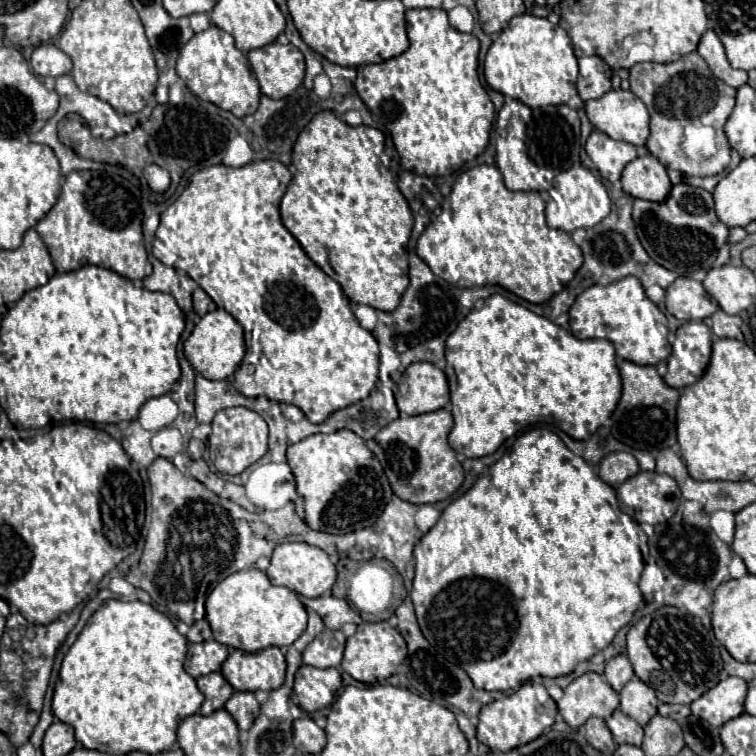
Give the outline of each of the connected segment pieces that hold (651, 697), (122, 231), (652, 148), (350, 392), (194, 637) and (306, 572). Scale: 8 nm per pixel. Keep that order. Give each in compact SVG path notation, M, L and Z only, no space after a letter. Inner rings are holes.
M637 676L625 684L625 688L619 692L621 698L621 712L645 726L655 714L657 714L657 696L653 688L649 688L645 682L641 682Z
M81 170L65 178L57 204L35 230L43 238L55 268L61 272L95 264L129 280L137 280L151 274L151 264L143 246L142 220L141 194L135 182L121 176L111 178L95 170Z
M685 54L677 62L669 64L655 64L655 62L645 62L645 64L635 64L629 70L629 82L631 82L631 92L637 94L643 104L647 106L651 114L651 134L645 142L645 148L665 164L669 170L679 170L685 176L713 176L721 174L725 166L729 164L729 142L723 132L723 124L727 122L733 106L735 106L735 88L727 86L723 80L713 76L709 70L707 62L697 54ZM689 80L691 80L691 104L689 104ZM699 118L703 126L711 126L717 134L717 152L703 160L695 162L683 152L683 128L685 124L693 122Z
M255 160L255 162L249 162L249 164L241 166L241 168L229 168L229 166L217 164L217 166L207 166L207 168L197 170L191 176L191 180L189 180L187 188L183 190L183 194L161 214L161 224L159 224L157 234L155 234L157 240L153 244L153 256L159 258L165 266L187 272L213 298L218 308L223 307L233 318L237 318L237 322L243 326L246 354L241 366L235 372L233 386L236 389L245 396L265 396L265 398L275 400L275 402L293 404L301 412L305 412L309 422L321 424L331 412L341 410L341 408L345 408L349 404L355 404L355 402L363 400L375 388L375 382L379 378L379 346L377 346L377 340L373 338L373 334L357 324L357 318L353 316L353 310L351 310L351 302L341 292L341 286L333 278L325 276L325 272L321 272L321 268L317 268L317 264L313 264L313 260L309 260L309 256L305 254L301 244L283 226L281 216L279 216L279 202L281 202L287 186L289 186L289 182L291 182L291 172L279 160Z
M206 619L196 621L189 629L186 638L191 643L201 643L213 638L210 625Z
M285 542L275 546L271 556L271 566L267 568L267 576L275 586L285 586L307 598L317 598L329 592L331 586L335 584L335 564L329 560L327 552L323 552L317 546L303 542Z

